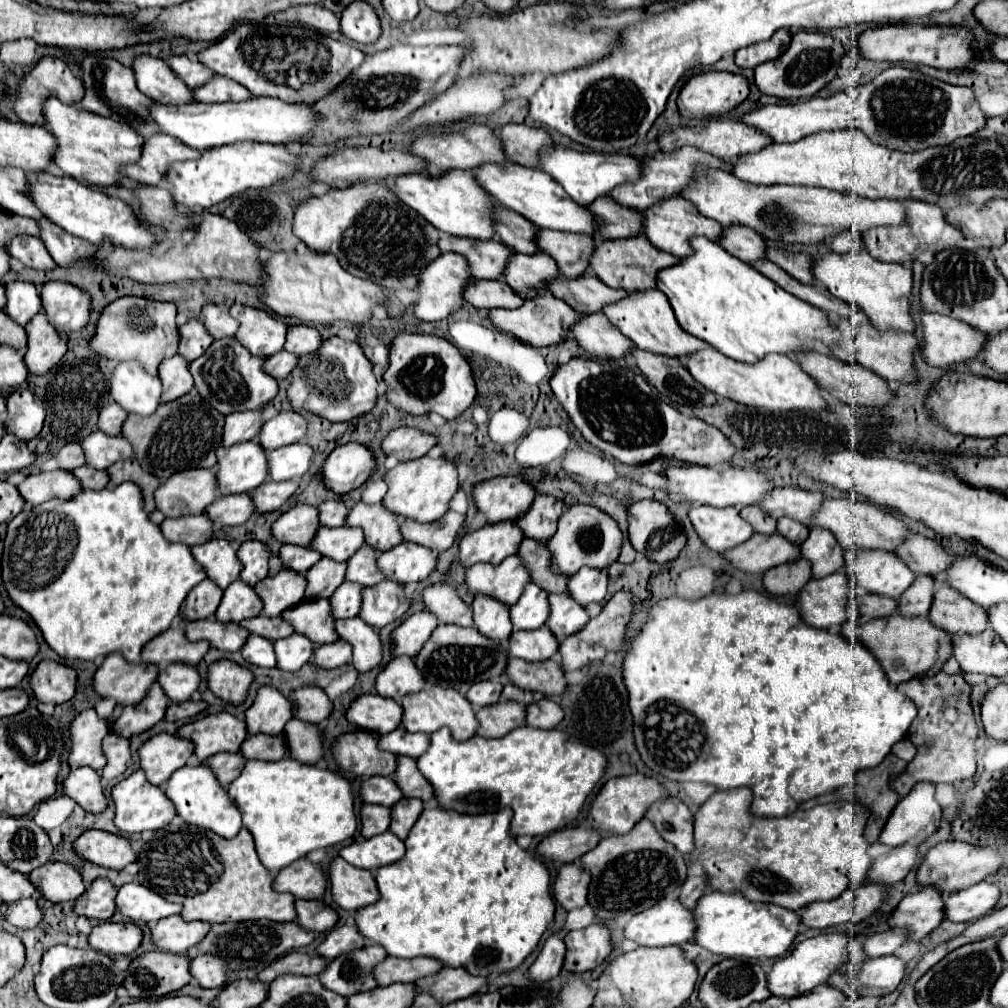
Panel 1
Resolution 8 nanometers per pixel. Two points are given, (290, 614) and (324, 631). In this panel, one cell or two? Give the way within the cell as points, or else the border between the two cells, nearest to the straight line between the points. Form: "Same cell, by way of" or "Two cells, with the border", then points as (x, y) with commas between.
Same cell, by way of (311, 615)

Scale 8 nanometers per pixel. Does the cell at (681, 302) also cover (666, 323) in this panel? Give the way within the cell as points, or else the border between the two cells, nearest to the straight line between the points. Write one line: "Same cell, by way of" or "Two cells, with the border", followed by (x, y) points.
Two cells, with the border (658, 288), (669, 298), (669, 303), (675, 312), (679, 325), (687, 333), (699, 337), (699, 339), (706, 341), (710, 346)

